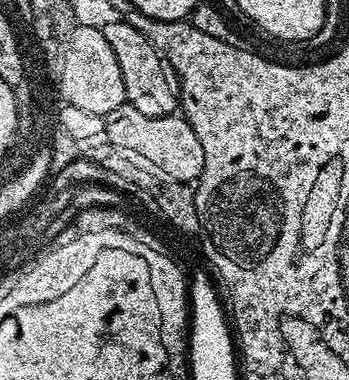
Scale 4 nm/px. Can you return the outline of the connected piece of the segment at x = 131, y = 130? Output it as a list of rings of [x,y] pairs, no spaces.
[[[125,102],[118,106],[118,110],[110,110],[110,114],[104,117],[104,136],[109,144],[142,154],[142,158],[150,158],[150,161],[166,170],[171,178],[195,182],[204,169],[202,142],[198,142],[198,134],[194,134],[192,125],[180,114],[150,118],[150,114],[142,114],[142,110]]]

